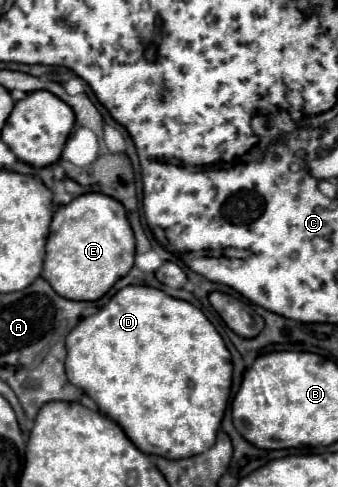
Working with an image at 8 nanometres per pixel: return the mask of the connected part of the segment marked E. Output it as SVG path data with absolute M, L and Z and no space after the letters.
M81 194L53 216L41 276L67 300L99 300L133 268L133 258L135 238L123 204L105 194Z

